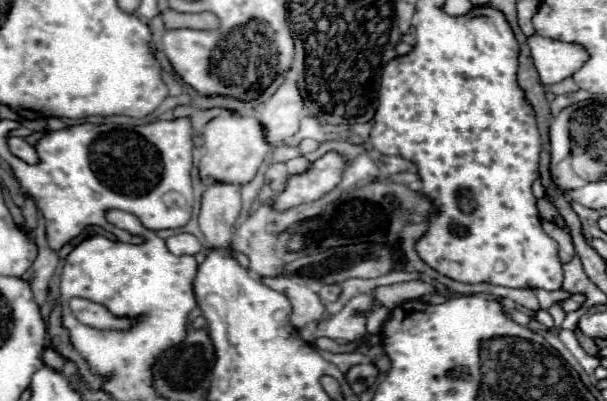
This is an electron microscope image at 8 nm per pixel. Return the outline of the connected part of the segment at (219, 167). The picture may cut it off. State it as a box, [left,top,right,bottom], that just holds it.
[200,112,270,184]

